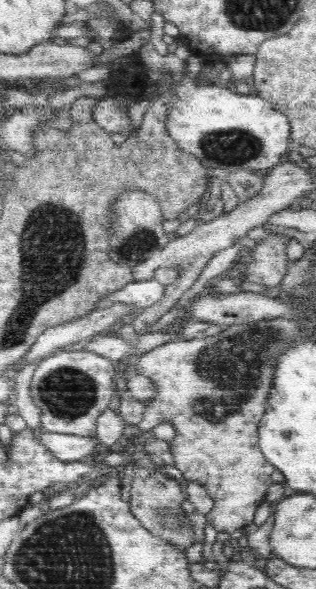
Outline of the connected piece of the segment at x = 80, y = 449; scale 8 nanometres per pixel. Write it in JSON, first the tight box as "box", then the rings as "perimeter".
{"box":[35,431,98,461],"perimeter":[[[43,431],[35,433],[36,440],[44,444],[48,450],[54,454],[54,457],[62,461],[80,460],[86,455],[94,453],[94,449],[98,447],[98,438],[82,438],[75,435],[63,433],[52,433]]]}

